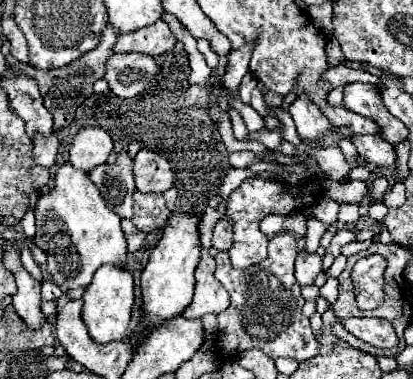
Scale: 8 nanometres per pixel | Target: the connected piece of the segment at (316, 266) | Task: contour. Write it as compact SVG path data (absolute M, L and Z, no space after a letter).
M300 251L296 255L296 281L300 283L300 287L312 285L320 271L322 271L322 257L318 253Z

